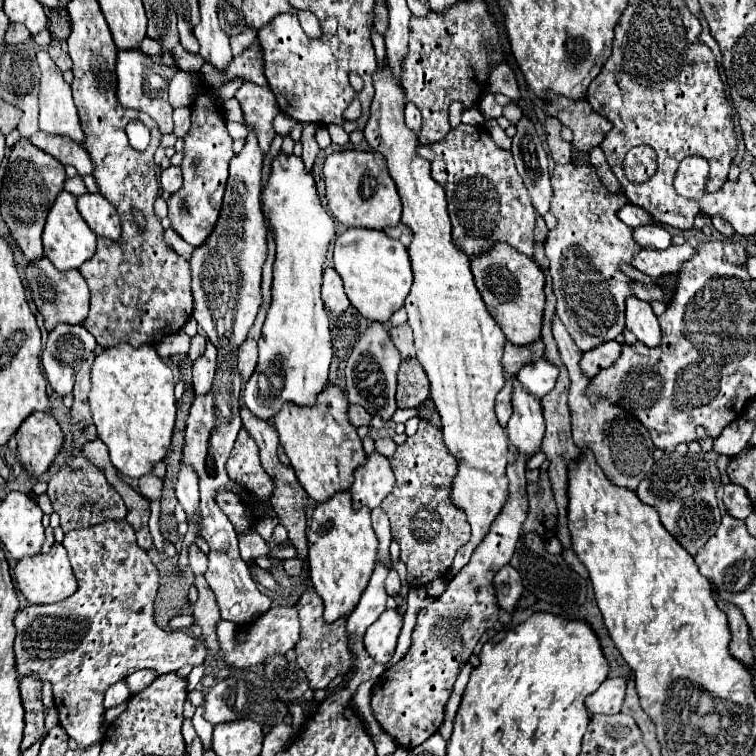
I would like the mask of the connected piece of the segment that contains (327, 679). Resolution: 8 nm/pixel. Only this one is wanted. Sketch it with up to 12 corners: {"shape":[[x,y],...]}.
{"shape":[[315,587],[297,601],[297,665],[325,689],[353,665],[347,617],[325,623]]}

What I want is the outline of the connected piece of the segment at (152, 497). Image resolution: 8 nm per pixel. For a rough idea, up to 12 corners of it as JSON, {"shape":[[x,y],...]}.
{"shape":[[153,473],[139,477],[139,491],[149,501],[161,499],[163,481]]}

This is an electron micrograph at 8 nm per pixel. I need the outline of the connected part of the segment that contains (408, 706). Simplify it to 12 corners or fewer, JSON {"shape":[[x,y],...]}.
{"shape":[[523,457],[471,561],[419,613],[413,643],[373,685],[373,715],[401,747],[443,723],[487,629],[493,575],[527,517]]}

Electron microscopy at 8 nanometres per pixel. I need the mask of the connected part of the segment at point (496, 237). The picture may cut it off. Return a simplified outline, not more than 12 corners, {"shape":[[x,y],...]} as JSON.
{"shape":[[459,125],[423,145],[467,257],[533,257],[537,211],[511,151]]}

